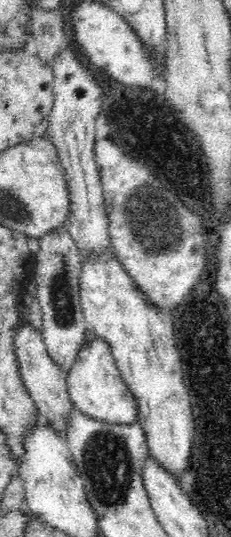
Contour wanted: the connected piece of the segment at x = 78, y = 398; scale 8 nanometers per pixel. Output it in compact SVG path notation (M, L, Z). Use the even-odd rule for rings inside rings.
M89 337L79 350L77 359L67 374L67 387L71 401L87 417L119 425L139 421L135 396L122 378L109 344L105 340Z

